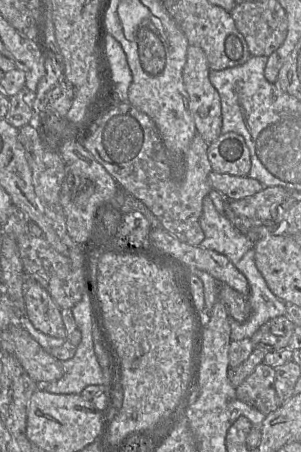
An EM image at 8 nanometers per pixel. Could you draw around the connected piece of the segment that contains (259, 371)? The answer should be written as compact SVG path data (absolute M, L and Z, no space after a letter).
M262 362L236 388L236 396L266 416L280 407L274 381L274 368Z

